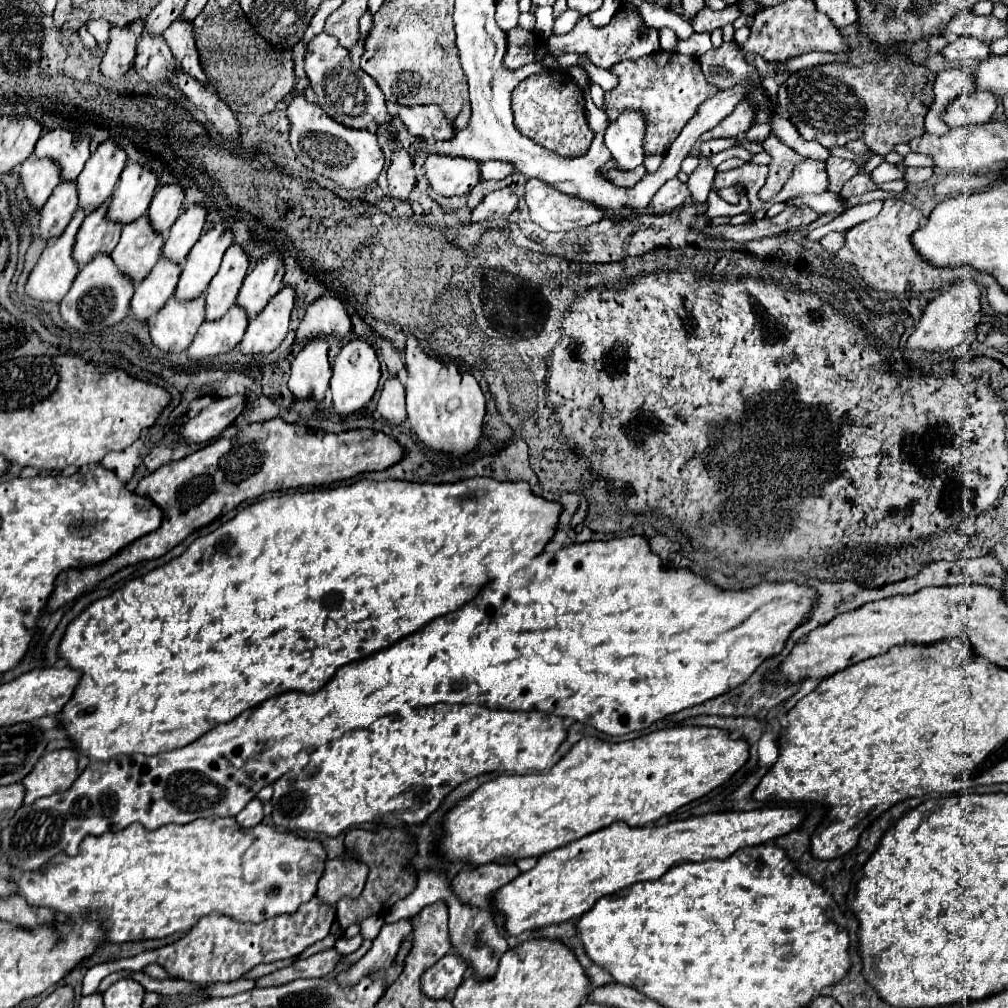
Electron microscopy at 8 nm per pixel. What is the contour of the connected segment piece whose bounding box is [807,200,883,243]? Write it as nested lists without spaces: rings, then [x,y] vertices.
[[[875,200],[847,209],[832,222],[817,227],[817,229],[813,229],[813,231],[809,231],[809,233],[807,233],[807,241],[809,241],[809,243],[815,243],[815,241],[819,241],[823,235],[827,235],[827,233],[846,231],[863,221],[875,217],[881,211],[882,206],[883,201]]]

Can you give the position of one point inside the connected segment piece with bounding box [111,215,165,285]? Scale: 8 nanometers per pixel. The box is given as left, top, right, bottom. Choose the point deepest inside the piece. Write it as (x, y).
(138, 250)

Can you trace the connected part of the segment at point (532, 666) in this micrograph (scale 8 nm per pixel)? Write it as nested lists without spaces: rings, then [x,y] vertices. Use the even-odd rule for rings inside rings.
[[[633,535],[633,537],[623,537],[623,539],[611,539],[611,541],[587,541],[587,543],[577,543],[577,545],[569,545],[563,547],[555,553],[539,553],[529,565],[519,567],[519,563],[507,563],[499,569],[493,571],[493,579],[475,595],[475,599],[471,599],[469,603],[465,603],[463,607],[459,607],[453,613],[447,613],[443,617],[433,619],[429,625],[425,625],[421,631],[411,633],[409,637],[397,641],[395,645],[387,647],[385,651],[377,651],[365,659],[353,661],[341,669],[337,669],[337,673],[331,677],[331,681],[321,687],[317,693],[281,693],[277,697],[267,699],[265,703],[253,707],[253,711],[245,711],[245,715],[239,715],[237,719],[229,721],[229,723],[221,723],[217,727],[213,727],[213,731],[207,731],[203,737],[189,743],[189,747],[183,749],[173,749],[165,755],[121,755],[121,759],[115,759],[113,763],[89,763],[89,767],[77,777],[77,781],[65,791],[65,793],[57,793],[51,797],[43,797],[37,799],[31,805],[23,805],[21,809],[17,809],[17,813],[13,815],[13,819],[9,819],[7,827],[3,827],[1,833],[1,845],[5,849],[5,855],[9,857],[9,861],[17,867],[23,869],[37,869],[49,863],[49,859],[57,853],[57,851],[69,851],[69,855],[75,855],[79,851],[79,843],[81,839],[91,833],[91,835],[101,835],[105,831],[121,831],[125,827],[129,827],[131,823],[141,823],[147,831],[159,829],[167,823],[191,823],[195,819],[201,817],[233,817],[237,815],[265,785],[271,785],[275,779],[279,779],[281,773],[297,767],[305,767],[305,763],[309,761],[309,755],[319,749],[321,745],[339,739],[341,735],[345,735],[351,729],[361,729],[361,727],[369,727],[377,717],[381,715],[389,715],[399,711],[405,703],[413,703],[413,707],[429,707],[435,703],[475,703],[475,705],[485,705],[485,707],[493,707],[493,709],[509,709],[509,711],[543,711],[543,713],[553,713],[559,717],[569,717],[573,721],[581,721],[585,725],[591,725],[603,733],[609,735],[625,735],[637,729],[645,729],[651,723],[655,723],[657,719],[663,719],[671,713],[677,713],[681,709],[699,705],[707,699],[713,699],[721,693],[725,693],[727,689],[739,687],[741,683],[747,681],[747,677],[771,655],[779,653],[789,637],[789,633],[801,625],[803,621],[807,621],[807,613],[811,611],[815,603],[815,591],[809,587],[799,587],[795,583],[761,583],[753,589],[747,591],[721,591],[717,589],[713,583],[707,583],[705,579],[693,575],[691,571],[685,569],[669,569],[661,565],[661,559],[657,555],[653,555],[649,551],[649,543],[645,541],[645,537],[641,535]]]

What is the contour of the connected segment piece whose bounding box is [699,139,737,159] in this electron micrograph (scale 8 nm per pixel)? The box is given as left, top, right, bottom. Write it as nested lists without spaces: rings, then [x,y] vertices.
[[[717,139],[717,141],[705,141],[705,143],[701,143],[699,151],[701,151],[701,157],[709,159],[711,155],[715,155],[715,153],[719,153],[719,151],[723,151],[723,149],[735,147],[735,145],[737,145],[735,139]]]

